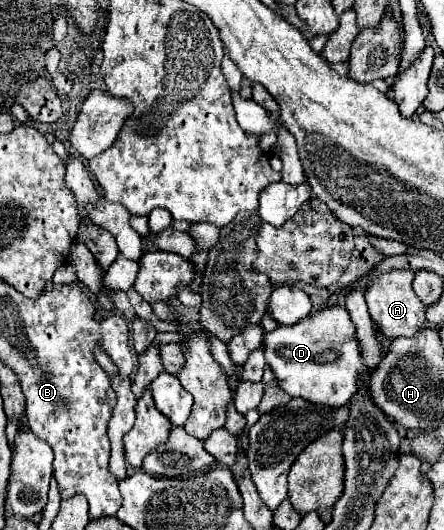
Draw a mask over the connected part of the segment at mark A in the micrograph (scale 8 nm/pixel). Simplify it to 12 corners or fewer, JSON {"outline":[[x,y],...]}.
{"outline":[[413,271],[381,275],[365,291],[373,323],[389,339],[425,325]]}

